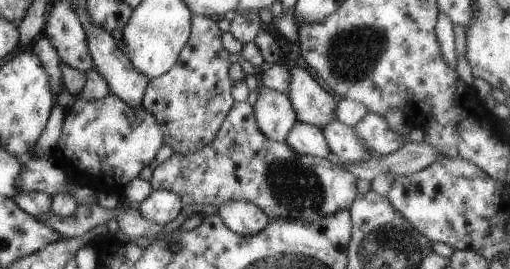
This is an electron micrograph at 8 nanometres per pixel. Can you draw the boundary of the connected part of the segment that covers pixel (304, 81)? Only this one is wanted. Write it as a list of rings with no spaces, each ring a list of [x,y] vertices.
[[[287,67],[289,91],[287,97],[293,106],[296,121],[325,127],[335,119],[337,101],[319,86],[319,83],[302,67]]]

